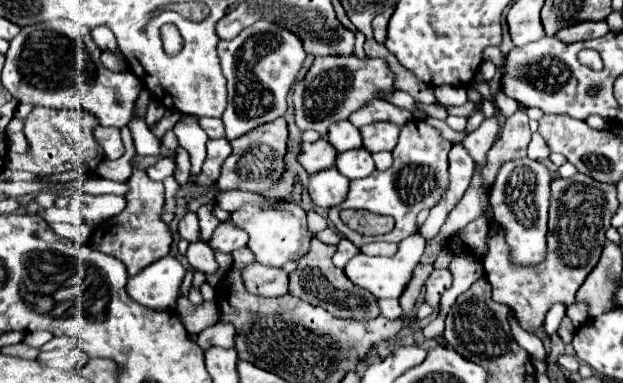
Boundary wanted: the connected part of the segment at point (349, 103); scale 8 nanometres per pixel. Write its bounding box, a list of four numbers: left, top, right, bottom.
[292,55,394,137]

